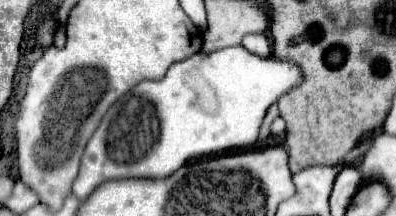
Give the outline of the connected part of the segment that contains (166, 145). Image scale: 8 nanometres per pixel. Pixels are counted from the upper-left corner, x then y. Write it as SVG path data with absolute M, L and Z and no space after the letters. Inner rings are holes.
M243 46L223 48L211 54L195 54L175 62L163 80L145 80L137 86L145 100L153 102L161 136L157 144L137 162L115 164L107 154L107 126L101 126L89 140L73 194L87 200L91 192L113 178L163 178L179 170L187 160L219 154L225 150L253 146L267 110L287 92L303 82L301 68L277 56L261 58Z

